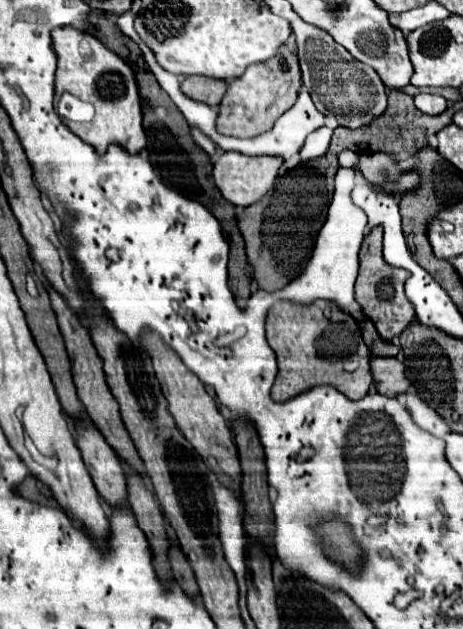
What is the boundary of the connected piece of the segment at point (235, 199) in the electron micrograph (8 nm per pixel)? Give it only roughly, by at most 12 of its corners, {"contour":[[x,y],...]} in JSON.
{"contour":[[226,151],[214,181],[232,205],[272,189],[282,157]]}

